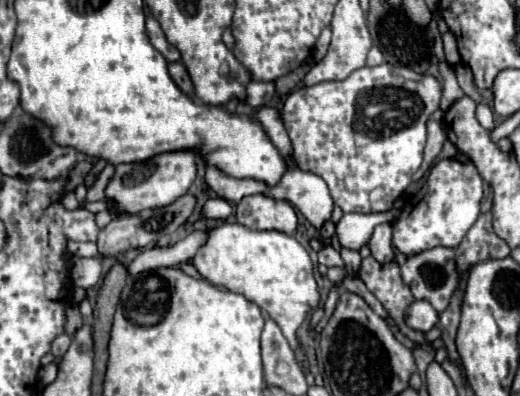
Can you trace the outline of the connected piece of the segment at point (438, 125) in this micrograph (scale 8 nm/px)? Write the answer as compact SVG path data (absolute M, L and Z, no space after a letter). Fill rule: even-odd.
M430 119L427 122L427 142L424 149L424 162L422 162L422 168L414 174L414 180L420 180L422 174L428 170L430 162L438 156L444 140L447 140L447 135L442 122Z

